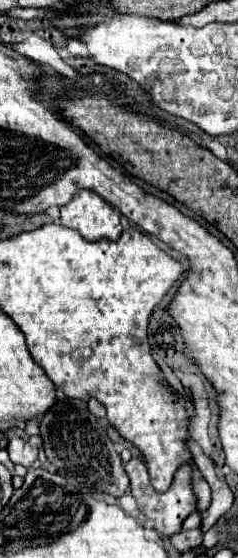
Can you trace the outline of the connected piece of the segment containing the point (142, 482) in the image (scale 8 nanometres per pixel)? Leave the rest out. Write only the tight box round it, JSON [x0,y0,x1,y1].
[125,460,197,536]

